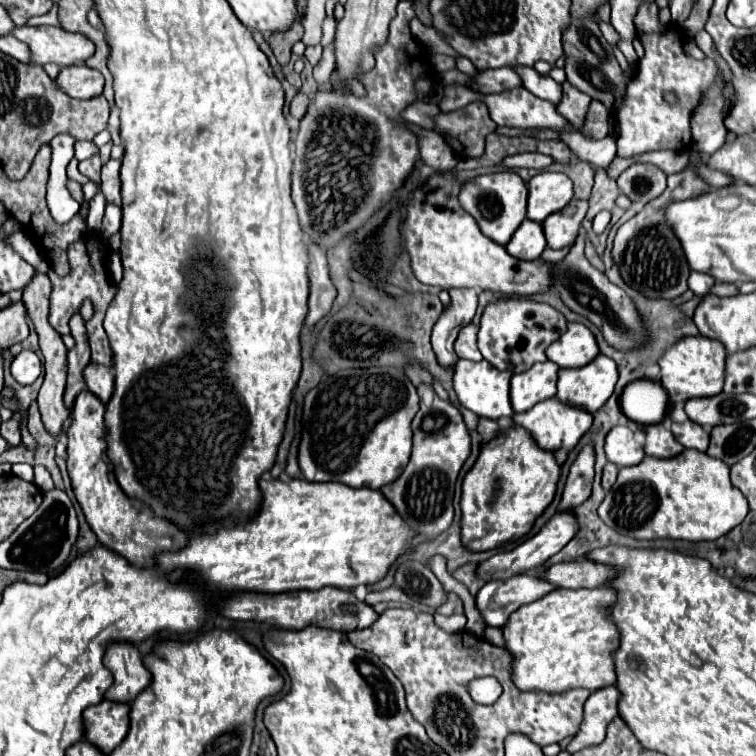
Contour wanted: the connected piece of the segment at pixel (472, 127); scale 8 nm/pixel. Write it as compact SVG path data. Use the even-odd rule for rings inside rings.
M481 100L447 114L439 112L433 116L433 122L433 130L445 138L459 158L481 158L485 152L485 136L497 128Z

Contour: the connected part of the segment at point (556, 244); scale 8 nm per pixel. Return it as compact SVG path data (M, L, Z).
M573 198L571 204L567 204L567 208L563 208L563 212L549 216L543 222L547 246L553 250L573 246L579 236L579 228L581 228L585 214L587 214L587 202Z

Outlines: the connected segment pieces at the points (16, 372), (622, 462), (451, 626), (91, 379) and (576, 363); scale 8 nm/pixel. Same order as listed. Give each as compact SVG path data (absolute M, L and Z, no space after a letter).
M23 350L11 362L11 376L19 384L33 384L41 374L41 360L35 352Z
M615 426L605 438L607 460L615 466L635 466L643 460L643 446L635 442L633 432L627 426Z
M435 612L435 622L447 630L447 632L461 632L465 628L465 616L463 614L451 614L451 616L443 616L439 612Z
M89 364L85 370L85 384L87 384L91 394L95 394L103 404L107 404L111 394L113 394L115 376L113 376L111 368Z
M569 322L567 332L545 352L547 358L561 368L579 368L589 364L599 354L599 346L593 332L585 324Z

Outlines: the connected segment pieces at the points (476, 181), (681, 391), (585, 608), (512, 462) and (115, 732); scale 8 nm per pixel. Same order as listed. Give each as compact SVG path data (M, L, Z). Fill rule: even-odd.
M495 172L483 174L463 184L463 192L459 194L463 208L477 220L481 232L497 244L507 244L519 224L525 220L525 204L527 204L527 186L515 172Z
M685 336L677 340L673 346L665 350L659 358L661 366L661 386L667 390L669 400L685 402L697 396L715 396L723 390L723 376L725 376L725 346L719 340L711 340L707 336Z
M599 586L593 590L551 590L543 598L521 606L515 614L509 616L507 624L503 626L503 638L505 648L511 652L511 680L513 684L523 690L539 690L547 694L559 694L575 688L587 688L587 690L599 690L605 686L611 686L615 682L615 668L611 654L619 646L619 634L613 626L613 622L607 618L605 608L615 602L615 592L607 586Z
M515 424L485 442L475 466L463 480L461 542L473 552L497 548L525 536L537 516L553 502L561 468L551 450L541 450L533 436Z
M103 700L83 712L83 738L109 754L125 738L129 730L129 704Z

